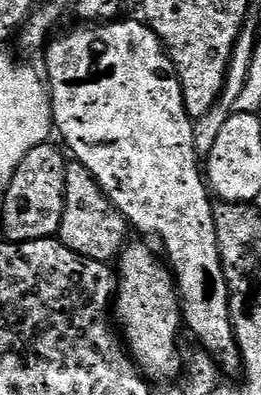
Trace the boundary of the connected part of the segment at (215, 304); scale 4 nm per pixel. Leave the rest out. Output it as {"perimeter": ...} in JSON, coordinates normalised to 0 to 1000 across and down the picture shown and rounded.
{"perimeter":[[[475,48],[383,56],[364,66],[307,66],[295,81],[218,89],[165,124],[199,309],[222,344],[230,334],[245,352],[241,372],[268,395],[276,382],[272,403],[352,443],[444,534],[544,595],[598,597],[602,613],[628,625],[644,646],[636,668],[667,701],[667,727],[690,752],[697,810],[716,838],[724,830],[751,848],[766,868],[755,873],[824,911],[828,929],[862,954],[904,957],[927,942],[920,889],[881,815],[874,727],[828,620],[812,552],[820,516],[805,504],[805,478],[774,453],[770,428],[766,435],[751,428],[759,405],[743,392],[743,304],[705,276],[690,208],[667,190],[659,157],[613,99],[533,48]]]}

